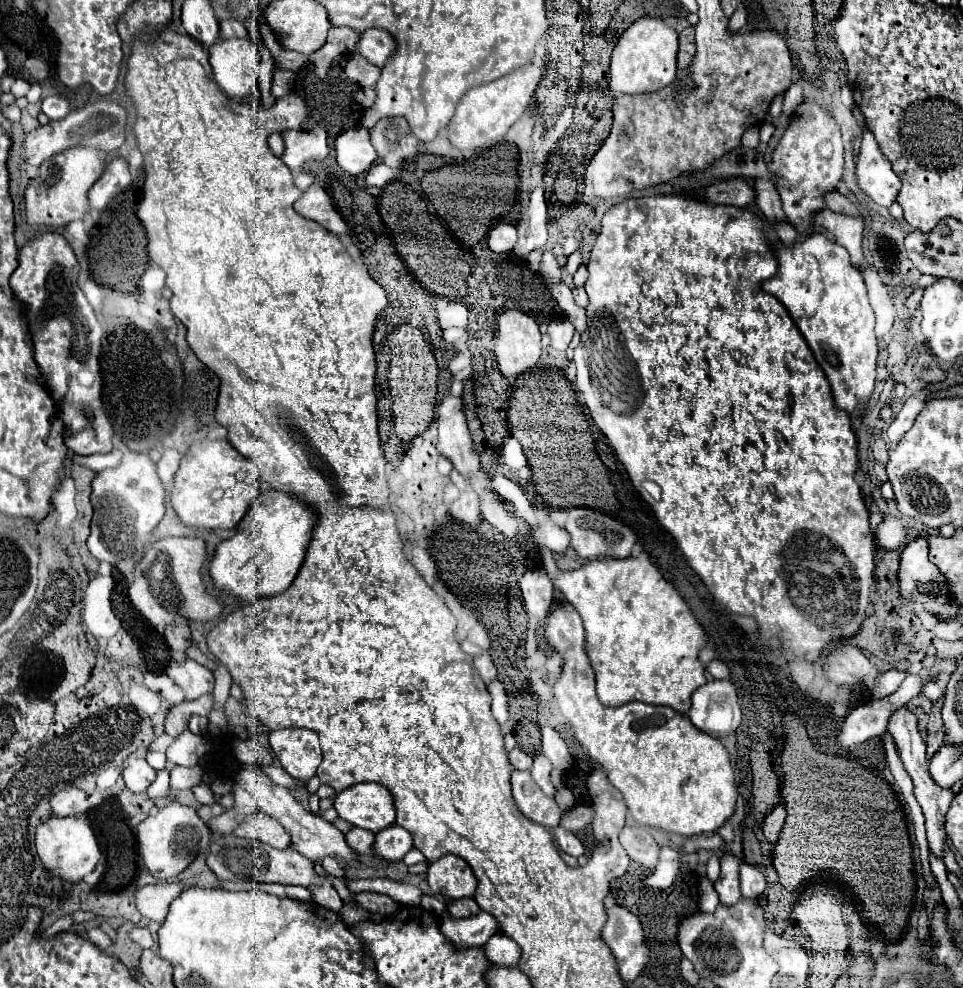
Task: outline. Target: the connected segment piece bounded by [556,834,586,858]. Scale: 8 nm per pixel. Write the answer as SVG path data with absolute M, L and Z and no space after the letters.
M560 834L560 838L558 838L556 842L558 842L560 848L564 846L564 852L570 854L570 856L574 856L574 858L580 858L580 856L586 852L582 840L576 838L576 836L572 836L572 838L562 838L562 834Z

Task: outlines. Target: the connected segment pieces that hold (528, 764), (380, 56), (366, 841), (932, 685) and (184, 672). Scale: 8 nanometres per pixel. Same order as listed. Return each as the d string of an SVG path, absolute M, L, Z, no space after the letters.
M514 748L514 750L508 754L508 758L510 758L512 766L518 768L518 770L530 770L530 768L532 768L532 756L526 754L526 752L520 750L520 748Z
M366 30L362 32L354 52L358 52L374 66L384 66L394 48L394 38L386 30Z
M352 828L352 830L346 834L346 840L348 840L348 844L350 844L358 854L376 858L376 854L374 854L374 834L372 834L372 832L362 830L362 828Z
M928 682L928 684L922 686L922 692L920 692L920 694L926 696L926 698L930 698L932 702L936 702L938 698L944 696L944 690L940 690L940 688L936 686L936 682Z
M172 660L166 666L166 674L184 690L186 700L196 700L214 690L214 674L194 660Z

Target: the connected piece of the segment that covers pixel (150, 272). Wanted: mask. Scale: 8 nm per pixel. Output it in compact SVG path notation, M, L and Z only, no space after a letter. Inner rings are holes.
M152 266L144 272L144 276L140 278L140 284L144 290L150 290L150 292L160 292L164 288L164 282L166 282L166 276L164 276L164 270Z

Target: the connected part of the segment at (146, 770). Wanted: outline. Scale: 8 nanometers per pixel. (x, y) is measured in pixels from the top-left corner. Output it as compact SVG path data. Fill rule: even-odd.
M128 756L124 760L124 782L132 792L146 792L146 788L154 782L156 770L148 766L146 760L140 760L136 756Z

